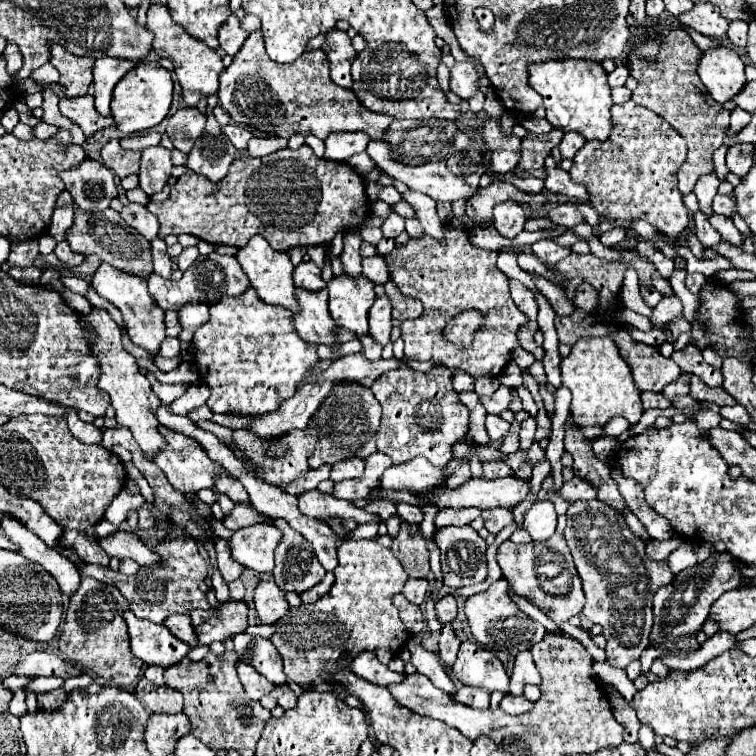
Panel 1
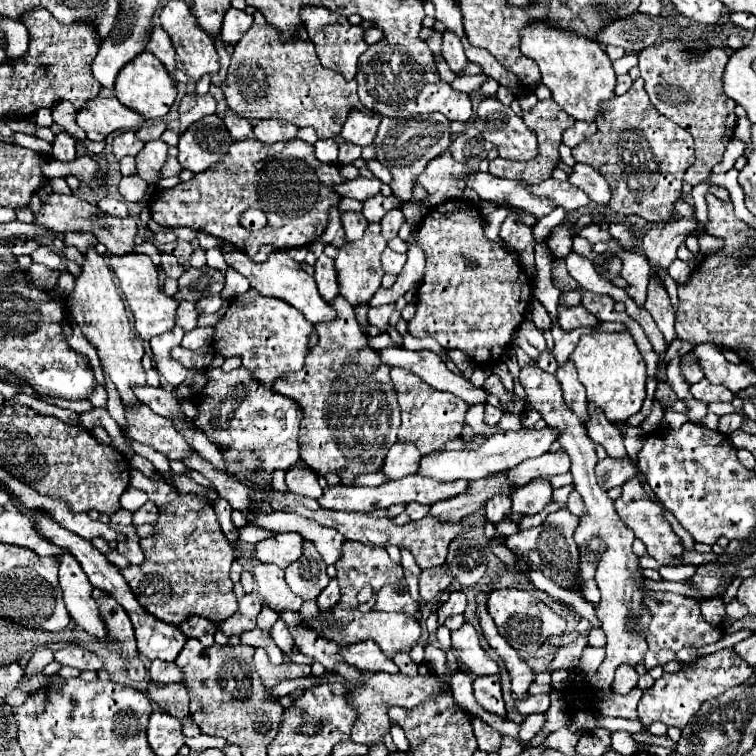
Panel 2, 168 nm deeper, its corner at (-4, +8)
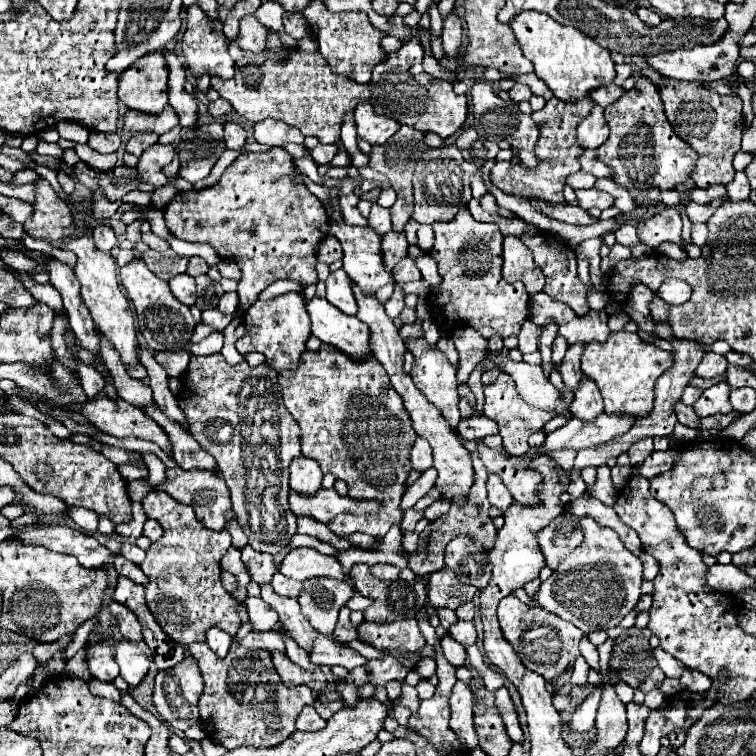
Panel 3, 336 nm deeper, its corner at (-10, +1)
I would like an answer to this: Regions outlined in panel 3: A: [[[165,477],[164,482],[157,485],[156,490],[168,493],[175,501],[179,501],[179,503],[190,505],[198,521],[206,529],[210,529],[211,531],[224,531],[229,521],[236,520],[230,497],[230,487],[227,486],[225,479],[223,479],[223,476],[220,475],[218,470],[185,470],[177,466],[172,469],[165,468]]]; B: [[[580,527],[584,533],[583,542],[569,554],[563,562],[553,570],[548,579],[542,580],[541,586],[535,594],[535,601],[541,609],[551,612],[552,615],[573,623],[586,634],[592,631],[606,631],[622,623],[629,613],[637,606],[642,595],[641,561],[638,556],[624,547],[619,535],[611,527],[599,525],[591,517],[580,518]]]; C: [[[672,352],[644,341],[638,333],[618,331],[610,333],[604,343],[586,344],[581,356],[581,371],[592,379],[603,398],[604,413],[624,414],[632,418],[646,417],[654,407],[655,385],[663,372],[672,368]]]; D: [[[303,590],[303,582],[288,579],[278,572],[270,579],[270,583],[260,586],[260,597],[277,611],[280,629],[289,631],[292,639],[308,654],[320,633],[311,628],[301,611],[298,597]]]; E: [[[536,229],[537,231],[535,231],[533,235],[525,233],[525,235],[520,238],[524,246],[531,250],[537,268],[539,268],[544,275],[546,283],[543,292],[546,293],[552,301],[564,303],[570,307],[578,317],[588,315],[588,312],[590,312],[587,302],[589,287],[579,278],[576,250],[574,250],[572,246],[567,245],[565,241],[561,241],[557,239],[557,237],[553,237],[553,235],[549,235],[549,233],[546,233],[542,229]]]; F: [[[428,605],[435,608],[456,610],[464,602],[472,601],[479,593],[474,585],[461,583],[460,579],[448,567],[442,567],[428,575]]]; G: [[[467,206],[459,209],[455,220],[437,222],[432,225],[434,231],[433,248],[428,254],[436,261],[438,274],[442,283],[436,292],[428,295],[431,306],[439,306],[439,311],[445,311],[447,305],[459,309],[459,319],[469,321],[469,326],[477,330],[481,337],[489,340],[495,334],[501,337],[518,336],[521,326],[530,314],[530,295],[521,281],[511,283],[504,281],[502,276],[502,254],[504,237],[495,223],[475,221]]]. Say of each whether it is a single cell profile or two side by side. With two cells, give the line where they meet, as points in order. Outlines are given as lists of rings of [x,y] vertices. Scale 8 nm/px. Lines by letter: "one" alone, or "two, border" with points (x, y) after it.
A: one
B: one
C: one
D: two, border (270, 583), (277, 594), (297, 598)
E: one
F: one
G: one

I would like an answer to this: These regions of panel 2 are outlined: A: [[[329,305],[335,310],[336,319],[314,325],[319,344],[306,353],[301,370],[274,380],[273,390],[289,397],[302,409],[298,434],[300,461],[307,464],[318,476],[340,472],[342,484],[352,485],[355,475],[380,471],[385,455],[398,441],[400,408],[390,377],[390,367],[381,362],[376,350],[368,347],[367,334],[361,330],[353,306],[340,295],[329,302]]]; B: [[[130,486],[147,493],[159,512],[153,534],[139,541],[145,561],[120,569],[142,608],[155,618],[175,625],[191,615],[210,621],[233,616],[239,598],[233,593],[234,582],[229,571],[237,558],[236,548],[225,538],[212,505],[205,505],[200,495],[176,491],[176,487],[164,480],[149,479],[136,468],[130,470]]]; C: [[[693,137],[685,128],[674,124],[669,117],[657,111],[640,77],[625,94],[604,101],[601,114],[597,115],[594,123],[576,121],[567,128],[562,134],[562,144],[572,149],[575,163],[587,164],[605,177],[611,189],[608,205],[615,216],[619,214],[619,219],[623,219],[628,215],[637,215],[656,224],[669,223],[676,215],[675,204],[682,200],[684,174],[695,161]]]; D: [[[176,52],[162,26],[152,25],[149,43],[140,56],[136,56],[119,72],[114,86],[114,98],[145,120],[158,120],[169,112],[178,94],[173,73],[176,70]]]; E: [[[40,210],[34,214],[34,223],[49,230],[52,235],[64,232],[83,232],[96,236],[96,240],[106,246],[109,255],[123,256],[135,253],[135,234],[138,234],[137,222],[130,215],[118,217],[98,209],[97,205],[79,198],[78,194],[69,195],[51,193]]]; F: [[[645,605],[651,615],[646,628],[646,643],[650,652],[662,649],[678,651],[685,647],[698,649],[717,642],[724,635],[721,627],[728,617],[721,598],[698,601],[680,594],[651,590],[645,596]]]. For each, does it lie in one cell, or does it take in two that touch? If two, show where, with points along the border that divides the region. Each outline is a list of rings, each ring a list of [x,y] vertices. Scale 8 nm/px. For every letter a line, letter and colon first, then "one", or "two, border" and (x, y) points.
A: one
B: one
C: two, border (594, 122), (596, 130), (572, 149)
D: two, border (145, 51), (150, 51), (172, 76)
E: one
F: two, border (700, 601), (698, 607), (702, 617), (714, 626), (720, 627)

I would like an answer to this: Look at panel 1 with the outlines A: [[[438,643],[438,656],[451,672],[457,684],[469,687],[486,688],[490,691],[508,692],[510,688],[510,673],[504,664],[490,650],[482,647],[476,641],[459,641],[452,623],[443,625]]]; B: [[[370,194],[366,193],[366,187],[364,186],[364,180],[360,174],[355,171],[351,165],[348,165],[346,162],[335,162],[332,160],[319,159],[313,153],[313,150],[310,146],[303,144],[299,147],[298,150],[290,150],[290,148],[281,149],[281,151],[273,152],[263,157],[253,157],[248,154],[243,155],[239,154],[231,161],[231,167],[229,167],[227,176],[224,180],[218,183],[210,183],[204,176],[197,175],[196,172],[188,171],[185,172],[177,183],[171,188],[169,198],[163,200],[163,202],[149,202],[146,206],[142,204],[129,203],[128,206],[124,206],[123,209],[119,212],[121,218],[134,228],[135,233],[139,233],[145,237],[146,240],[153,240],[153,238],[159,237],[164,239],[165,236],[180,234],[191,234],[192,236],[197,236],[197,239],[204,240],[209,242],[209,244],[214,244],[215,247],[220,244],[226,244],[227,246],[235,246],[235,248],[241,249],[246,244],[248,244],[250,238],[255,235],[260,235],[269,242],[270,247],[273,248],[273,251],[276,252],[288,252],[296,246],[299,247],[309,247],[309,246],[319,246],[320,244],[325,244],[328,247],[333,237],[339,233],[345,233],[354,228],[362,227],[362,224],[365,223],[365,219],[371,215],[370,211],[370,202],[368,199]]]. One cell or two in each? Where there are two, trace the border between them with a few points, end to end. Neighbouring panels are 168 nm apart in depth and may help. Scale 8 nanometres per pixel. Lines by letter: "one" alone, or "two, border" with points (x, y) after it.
A: two, border (462, 641), (459, 644), (456, 658), (448, 667)
B: two, border (146, 206), (157, 220), (158, 236)

